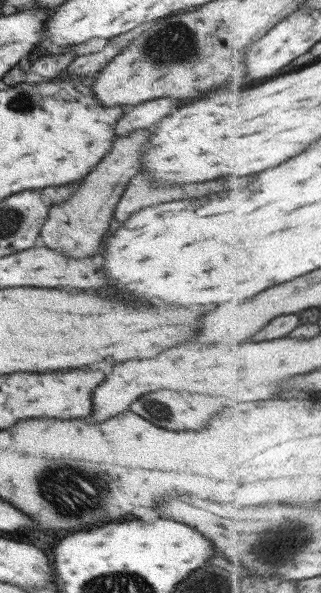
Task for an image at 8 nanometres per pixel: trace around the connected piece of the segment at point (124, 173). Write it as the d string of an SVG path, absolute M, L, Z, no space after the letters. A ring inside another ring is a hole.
M148 130L132 132L130 136L116 138L112 142L110 152L97 163L89 174L84 176L68 199L58 205L49 207L48 218L42 226L39 243L50 250L64 254L66 258L84 258L96 254L100 248L100 240L110 228L114 219L114 208L122 197L128 181L139 174L138 158L142 152L142 144L148 140Z

